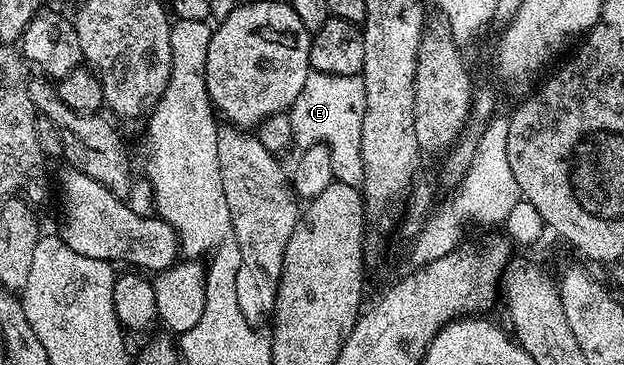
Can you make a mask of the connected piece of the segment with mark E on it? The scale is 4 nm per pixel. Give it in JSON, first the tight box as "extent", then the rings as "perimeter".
{"extent":[288,71,366,188],"perimeter":[[[310,71],[302,91],[288,110],[294,130],[293,144],[301,150],[325,144],[331,151],[336,180],[359,188],[364,182],[361,135],[365,111],[366,87],[361,74],[336,76]]]}

